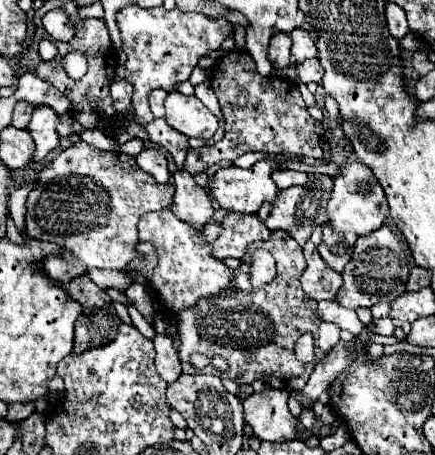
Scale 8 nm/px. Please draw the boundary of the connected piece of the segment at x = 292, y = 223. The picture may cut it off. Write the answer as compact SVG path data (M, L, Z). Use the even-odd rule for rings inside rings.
M308 174L308 182L304 186L290 186L282 190L274 202L274 208L266 220L266 226L270 230L284 228L300 246L306 244L306 240L312 234L314 226L322 226L326 222L324 208L328 204L328 196L332 190L332 178L326 174Z

